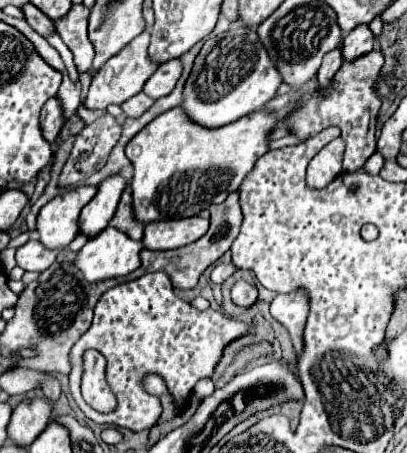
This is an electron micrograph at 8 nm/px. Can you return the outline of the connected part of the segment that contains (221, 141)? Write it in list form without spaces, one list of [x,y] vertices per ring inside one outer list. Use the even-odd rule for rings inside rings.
[[[181,107],[165,111],[141,129],[127,143],[127,157],[135,167],[131,179],[135,221],[147,225],[153,221],[169,221],[199,215],[209,203],[221,203],[231,191],[237,191],[245,173],[253,169],[257,157],[267,149],[267,135],[277,125],[279,115],[271,111],[249,113],[233,125],[221,129],[205,129],[193,125]]]

